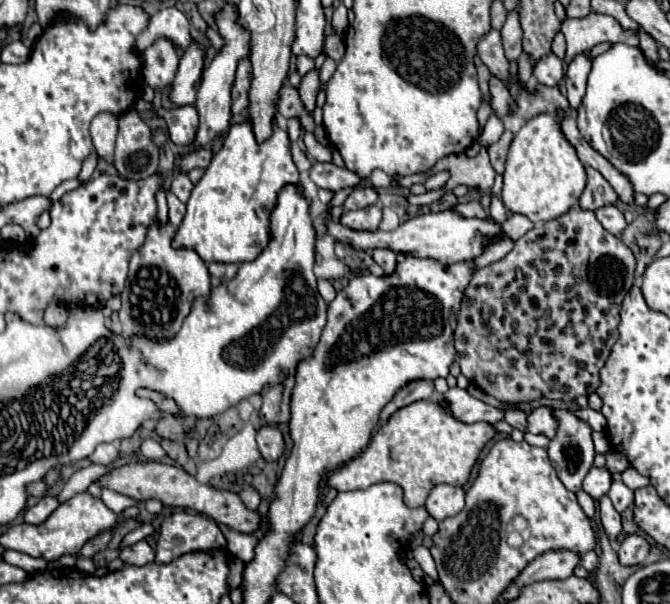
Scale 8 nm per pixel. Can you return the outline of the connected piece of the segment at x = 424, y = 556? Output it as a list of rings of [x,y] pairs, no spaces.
[[[417,547],[417,549],[413,549],[413,559],[421,565],[421,569],[429,575],[433,580],[438,581],[438,573],[435,565],[435,561],[433,561],[433,557],[431,557],[431,553],[429,553],[429,549],[427,547]]]

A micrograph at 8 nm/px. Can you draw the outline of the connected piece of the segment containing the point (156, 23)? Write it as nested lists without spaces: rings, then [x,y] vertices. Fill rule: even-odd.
[[[175,7],[171,9],[163,9],[159,13],[153,15],[153,19],[149,21],[147,29],[137,37],[135,41],[135,49],[139,53],[143,53],[157,37],[169,37],[177,47],[179,53],[183,55],[187,51],[187,47],[191,45],[191,35],[189,35],[189,23],[185,19],[185,15],[181,11],[177,11]]]

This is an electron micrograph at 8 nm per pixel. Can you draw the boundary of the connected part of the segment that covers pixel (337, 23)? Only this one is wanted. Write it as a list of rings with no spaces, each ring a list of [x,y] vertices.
[[[343,3],[335,9],[333,13],[333,19],[331,19],[331,25],[335,29],[337,35],[343,35],[345,29],[347,29],[347,7],[343,7]]]

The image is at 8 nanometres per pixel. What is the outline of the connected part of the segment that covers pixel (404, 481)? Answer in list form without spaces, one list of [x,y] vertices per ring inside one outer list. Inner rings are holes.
[[[417,401],[399,409],[387,425],[379,427],[369,445],[351,461],[329,473],[327,485],[337,491],[365,489],[377,481],[391,481],[403,489],[407,507],[423,507],[437,481],[463,485],[481,449],[493,439],[495,429],[489,423],[461,423],[439,401]]]

